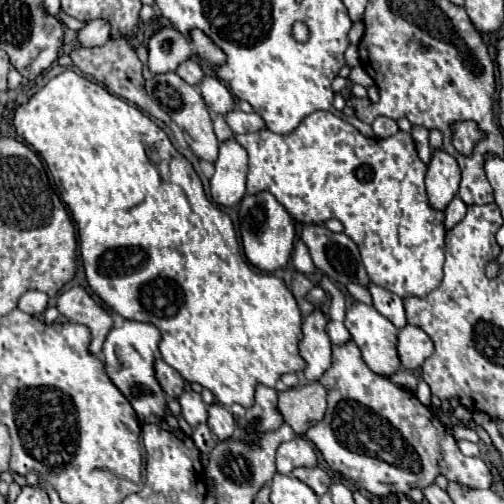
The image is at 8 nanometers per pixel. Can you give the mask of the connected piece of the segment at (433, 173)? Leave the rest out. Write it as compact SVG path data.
M434 150L426 174L426 190L432 208L444 210L448 202L456 196L460 184L460 168L454 156L444 150Z

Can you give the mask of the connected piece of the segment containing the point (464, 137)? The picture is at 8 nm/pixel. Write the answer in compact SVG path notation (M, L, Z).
M458 122L454 124L454 138L452 138L452 144L456 146L458 152L470 156L472 154L472 146L476 140L480 140L482 134L476 126L476 122Z

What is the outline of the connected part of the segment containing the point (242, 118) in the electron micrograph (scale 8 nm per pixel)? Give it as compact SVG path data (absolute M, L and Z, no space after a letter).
M232 110L230 114L226 114L226 122L230 126L230 130L234 134L248 134L248 132L260 132L260 128L266 128L264 120L252 112L252 114L246 114L242 110Z

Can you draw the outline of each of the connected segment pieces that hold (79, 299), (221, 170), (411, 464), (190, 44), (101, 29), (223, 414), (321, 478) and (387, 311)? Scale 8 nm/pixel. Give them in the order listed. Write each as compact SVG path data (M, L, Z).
M72 286L66 292L62 292L56 300L56 308L68 320L86 324L90 328L92 332L90 352L94 356L100 356L106 334L112 328L110 312L102 304L98 304L82 286Z
M228 138L220 144L220 156L214 162L214 176L210 178L212 200L220 206L234 206L246 194L248 154L234 140Z
M352 340L344 344L332 346L332 366L318 380L328 392L328 408L324 414L324 422L320 420L306 432L306 438L314 442L330 468L342 472L344 476L356 480L370 494L390 496L390 494L408 494L410 488L424 488L434 482L438 474L444 474L448 480L454 480L468 488L490 488L492 474L482 458L468 458L456 446L452 434L444 428L444 424L434 418L436 414L420 404L416 396L394 384L388 378L374 374L362 360L360 348L352 344Z
M162 26L148 40L148 68L152 74L172 72L192 56L214 68L226 64L226 54L222 48L198 28L182 34L174 26Z
M100 18L100 20L90 20L86 24L86 28L82 28L78 32L78 40L82 46L102 46L106 40L110 38L110 24L108 20Z
M210 404L208 406L208 426L210 430L220 438L230 438L234 434L234 418L222 404Z
M294 468L292 476L302 480L304 484L308 484L318 496L322 496L330 488L330 478L326 476L326 472L322 468Z
M376 284L368 286L372 300L374 300L374 308L384 314L396 328L402 328L406 324L406 314L404 314L404 304L402 298L396 296L394 292L388 292L386 288L380 288Z

